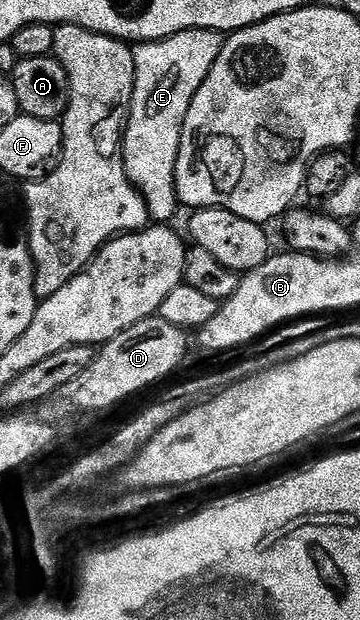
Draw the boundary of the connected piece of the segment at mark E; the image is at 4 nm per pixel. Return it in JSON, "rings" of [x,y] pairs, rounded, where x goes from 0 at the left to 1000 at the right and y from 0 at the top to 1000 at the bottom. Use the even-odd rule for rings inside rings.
{"rings":[[[544,45],[467,58],[461,65],[392,68],[369,77],[375,94],[375,139],[369,163],[358,173],[358,198],[347,203],[342,221],[342,250],[353,287],[381,302],[381,310],[403,323],[417,356],[467,363],[469,355],[497,337],[492,302],[486,300],[486,261],[497,255],[497,229],[519,177],[575,119],[597,106],[614,85],[617,53],[589,52],[572,45]]]}

